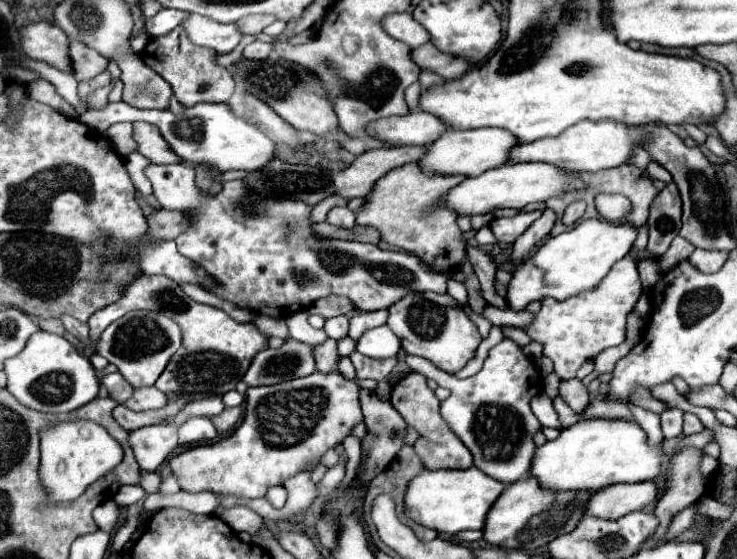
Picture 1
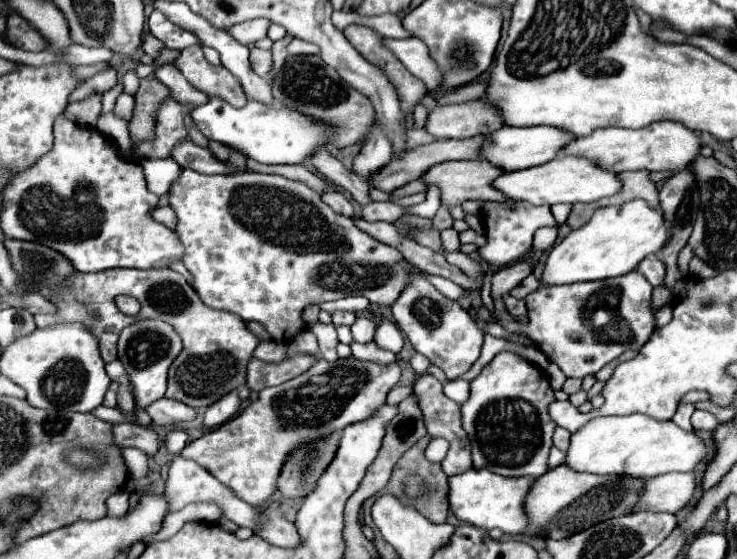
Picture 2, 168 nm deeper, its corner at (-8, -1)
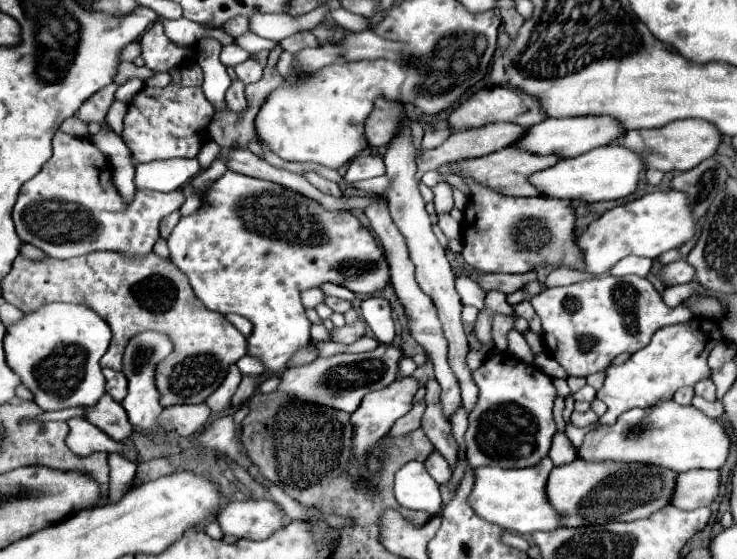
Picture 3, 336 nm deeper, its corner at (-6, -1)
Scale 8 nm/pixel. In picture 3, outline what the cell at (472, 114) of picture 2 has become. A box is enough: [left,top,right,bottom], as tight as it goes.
[448,83,546,131]

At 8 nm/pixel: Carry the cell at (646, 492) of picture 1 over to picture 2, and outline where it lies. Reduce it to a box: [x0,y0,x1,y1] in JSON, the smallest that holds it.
[638,473,696,513]

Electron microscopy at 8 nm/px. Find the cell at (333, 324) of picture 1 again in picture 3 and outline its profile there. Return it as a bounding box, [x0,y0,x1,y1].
[326,297,352,313]

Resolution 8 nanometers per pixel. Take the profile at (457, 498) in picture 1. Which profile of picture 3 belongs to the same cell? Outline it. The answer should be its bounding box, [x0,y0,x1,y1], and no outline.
[468,457,560,535]

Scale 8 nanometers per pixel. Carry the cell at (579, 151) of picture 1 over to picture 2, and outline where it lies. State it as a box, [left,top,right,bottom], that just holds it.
[564,121,702,173]

